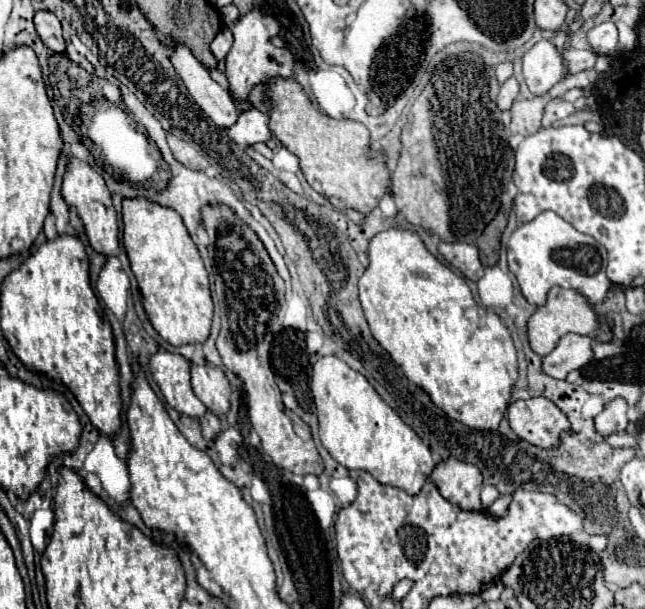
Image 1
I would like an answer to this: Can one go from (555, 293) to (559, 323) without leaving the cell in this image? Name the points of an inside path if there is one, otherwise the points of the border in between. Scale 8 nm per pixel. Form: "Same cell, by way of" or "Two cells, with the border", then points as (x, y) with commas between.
Same cell, by way of (557, 314)

